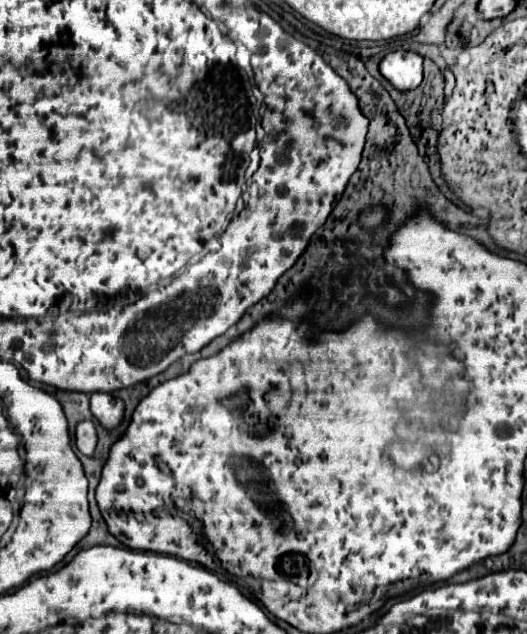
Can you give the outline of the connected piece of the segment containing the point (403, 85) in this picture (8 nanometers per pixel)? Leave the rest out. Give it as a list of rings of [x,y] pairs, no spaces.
[[[395,51],[383,57],[379,71],[397,91],[413,91],[423,81],[423,57],[411,51]]]

